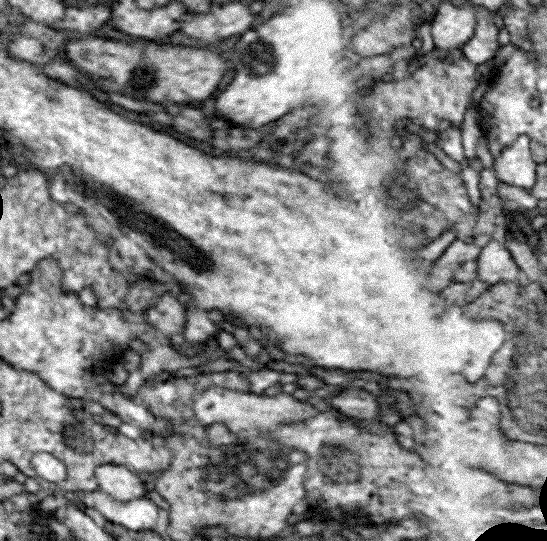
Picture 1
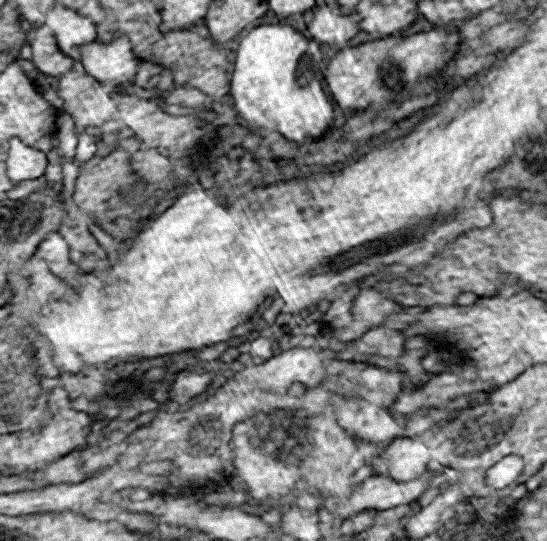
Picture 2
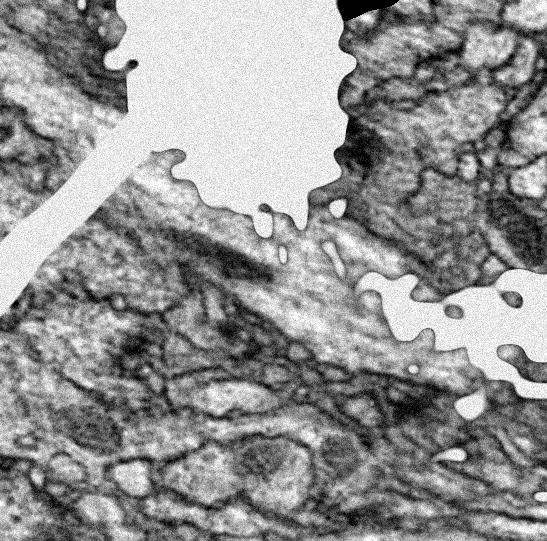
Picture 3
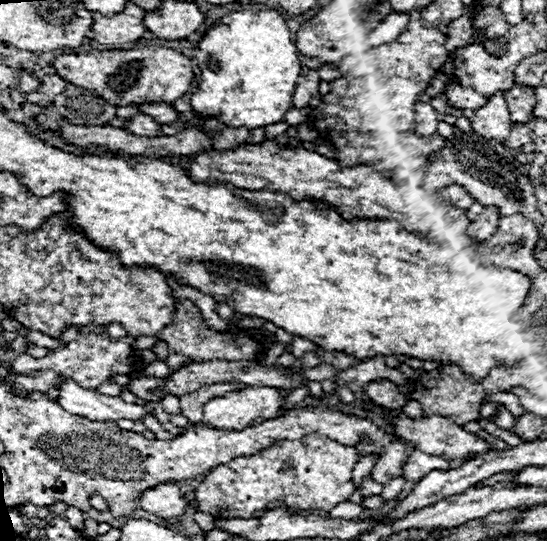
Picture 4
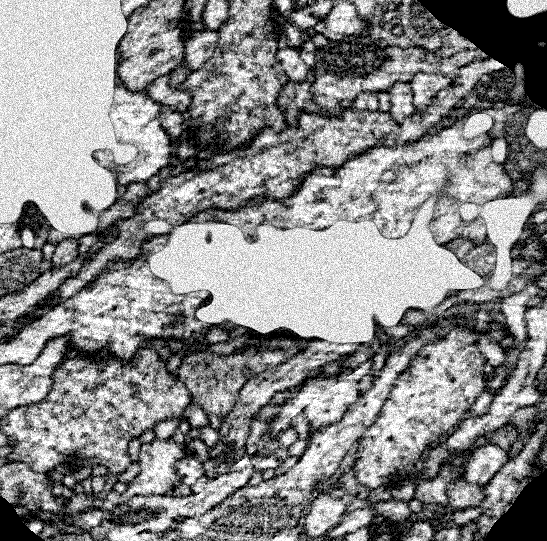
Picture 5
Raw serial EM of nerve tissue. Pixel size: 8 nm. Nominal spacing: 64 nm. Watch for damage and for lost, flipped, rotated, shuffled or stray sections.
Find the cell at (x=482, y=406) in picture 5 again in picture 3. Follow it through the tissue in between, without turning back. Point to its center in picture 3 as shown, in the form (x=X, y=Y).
(x=305, y=519)

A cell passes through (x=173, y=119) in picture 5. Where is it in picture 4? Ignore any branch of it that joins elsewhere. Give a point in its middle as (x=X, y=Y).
(x=307, y=89)

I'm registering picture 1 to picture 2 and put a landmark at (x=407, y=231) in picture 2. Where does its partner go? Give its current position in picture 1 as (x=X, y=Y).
(x=135, y=214)

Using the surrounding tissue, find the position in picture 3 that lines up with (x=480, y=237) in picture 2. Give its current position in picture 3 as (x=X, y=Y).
(x=91, y=228)

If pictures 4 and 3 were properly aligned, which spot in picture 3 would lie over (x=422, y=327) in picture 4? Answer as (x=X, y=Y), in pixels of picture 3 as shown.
(x=416, y=352)

